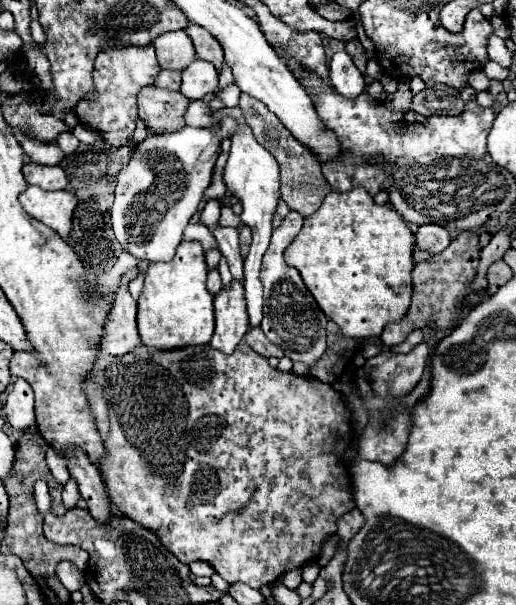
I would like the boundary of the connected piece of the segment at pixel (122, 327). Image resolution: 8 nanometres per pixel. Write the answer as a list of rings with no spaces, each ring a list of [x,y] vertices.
[[[131,268],[121,276],[119,288],[115,292],[111,310],[107,314],[107,320],[103,324],[103,336],[101,336],[101,350],[113,356],[121,356],[131,352],[131,348],[139,346],[139,334],[135,324],[135,306],[137,302],[131,298],[127,284],[135,280],[141,272],[137,268]]]

